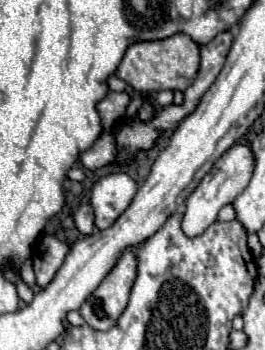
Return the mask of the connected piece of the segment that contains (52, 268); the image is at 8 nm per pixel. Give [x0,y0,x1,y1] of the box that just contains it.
[33,236,67,288]

